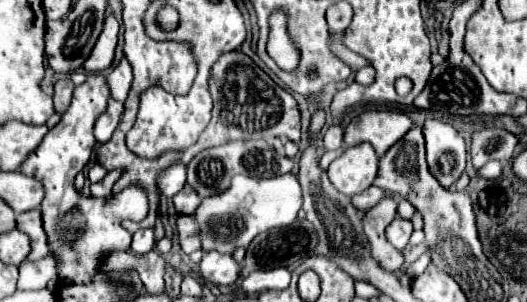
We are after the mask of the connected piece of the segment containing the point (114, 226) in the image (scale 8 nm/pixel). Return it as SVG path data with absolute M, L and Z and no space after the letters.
M92 73L88 75L86 83L78 85L72 95L72 103L68 111L62 115L58 125L46 133L44 141L38 145L38 151L26 159L22 165L22 173L30 175L34 179L42 179L46 187L46 199L40 205L44 227L48 233L48 245L58 247L62 251L62 281L74 281L74 283L88 283L98 265L100 259L110 251L126 251L130 247L130 233L120 227L122 219L130 221L142 221L148 215L148 199L146 191L140 185L130 185L114 199L94 199L94 197L82 197L74 189L74 177L80 173L90 153L96 145L94 139L94 117L98 117L98 111L106 107L106 99L110 97L110 87L106 81L106 75Z

